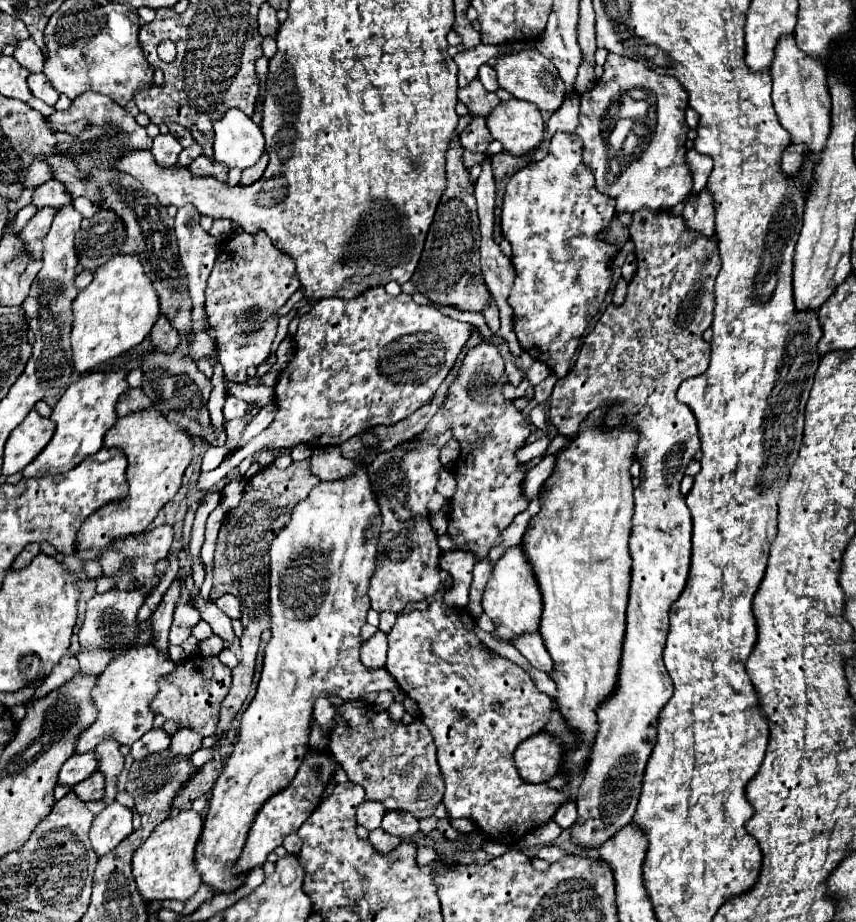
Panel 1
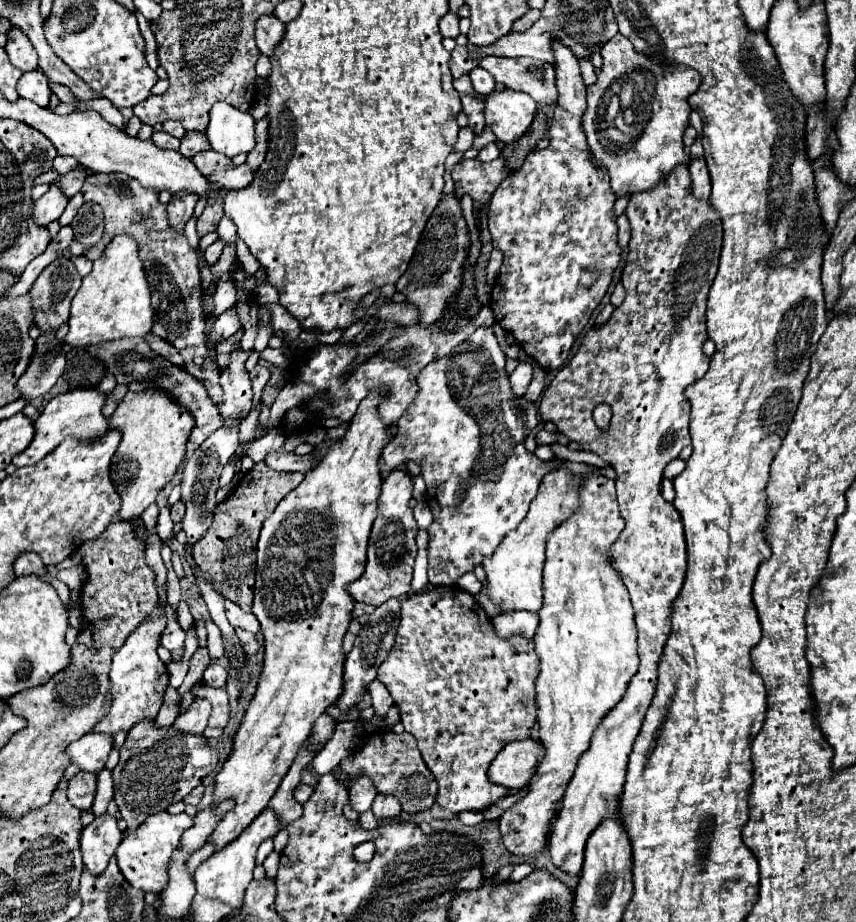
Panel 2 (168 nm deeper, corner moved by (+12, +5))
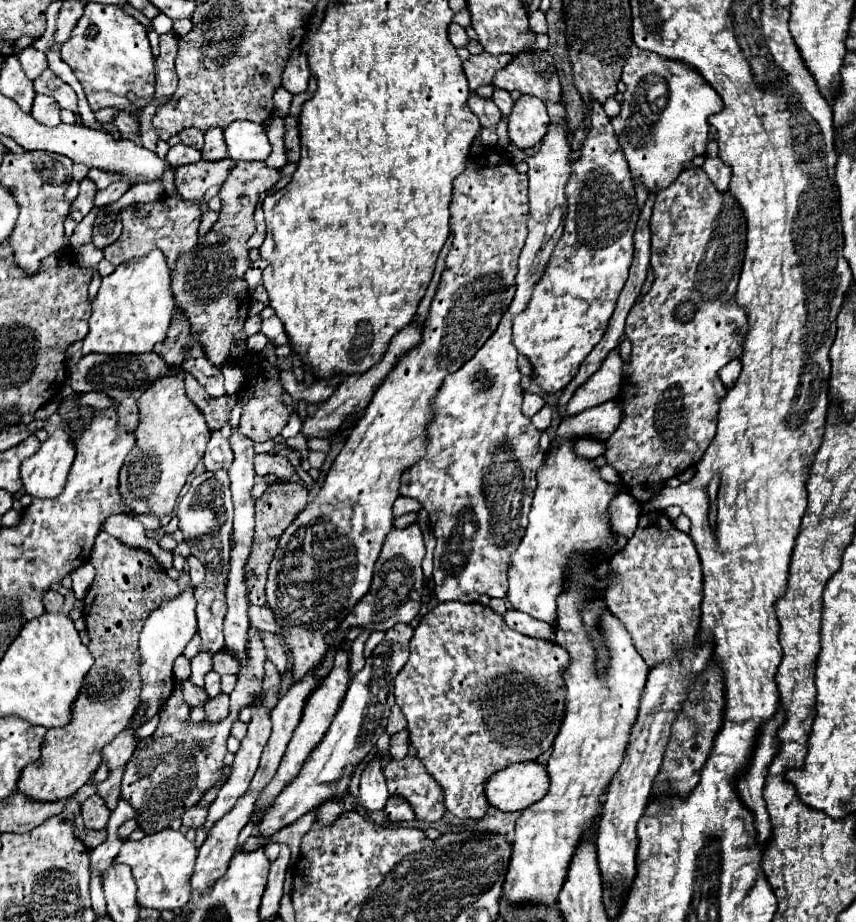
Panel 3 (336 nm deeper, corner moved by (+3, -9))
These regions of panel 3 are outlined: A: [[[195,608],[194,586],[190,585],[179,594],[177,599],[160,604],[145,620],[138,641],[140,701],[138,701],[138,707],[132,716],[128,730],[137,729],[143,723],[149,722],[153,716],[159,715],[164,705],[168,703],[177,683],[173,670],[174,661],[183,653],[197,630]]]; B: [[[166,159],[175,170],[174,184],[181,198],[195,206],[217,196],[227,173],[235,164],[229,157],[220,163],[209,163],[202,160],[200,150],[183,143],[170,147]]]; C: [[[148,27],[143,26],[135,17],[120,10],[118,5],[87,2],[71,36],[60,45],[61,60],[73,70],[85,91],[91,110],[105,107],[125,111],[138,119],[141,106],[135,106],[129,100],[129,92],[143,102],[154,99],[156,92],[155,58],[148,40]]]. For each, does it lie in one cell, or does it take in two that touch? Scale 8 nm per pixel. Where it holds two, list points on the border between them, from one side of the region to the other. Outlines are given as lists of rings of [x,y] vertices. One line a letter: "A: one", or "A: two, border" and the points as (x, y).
A: one
B: two, border (201, 160), (199, 159), (196, 162), (185, 163), (173, 168)
C: one

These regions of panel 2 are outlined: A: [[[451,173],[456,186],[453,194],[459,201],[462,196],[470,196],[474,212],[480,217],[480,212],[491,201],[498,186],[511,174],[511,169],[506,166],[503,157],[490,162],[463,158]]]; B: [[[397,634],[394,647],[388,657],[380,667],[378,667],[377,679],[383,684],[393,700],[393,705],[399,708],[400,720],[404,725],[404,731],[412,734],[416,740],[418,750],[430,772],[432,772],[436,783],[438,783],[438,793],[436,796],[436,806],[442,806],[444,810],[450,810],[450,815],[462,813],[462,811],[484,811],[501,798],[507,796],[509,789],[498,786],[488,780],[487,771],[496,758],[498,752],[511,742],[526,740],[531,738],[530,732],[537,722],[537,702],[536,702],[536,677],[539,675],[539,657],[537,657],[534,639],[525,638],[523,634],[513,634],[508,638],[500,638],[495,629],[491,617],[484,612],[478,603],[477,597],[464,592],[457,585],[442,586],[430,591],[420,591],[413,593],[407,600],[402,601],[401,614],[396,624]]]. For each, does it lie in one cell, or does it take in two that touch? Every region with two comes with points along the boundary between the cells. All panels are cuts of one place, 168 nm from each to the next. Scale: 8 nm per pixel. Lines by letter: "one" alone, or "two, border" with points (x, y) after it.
A: one
B: one

